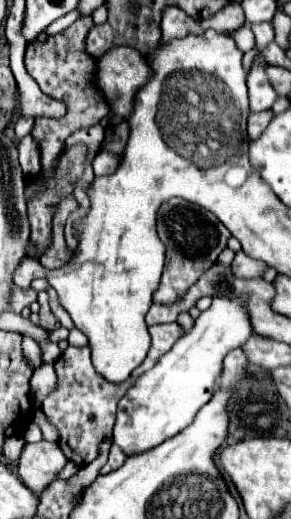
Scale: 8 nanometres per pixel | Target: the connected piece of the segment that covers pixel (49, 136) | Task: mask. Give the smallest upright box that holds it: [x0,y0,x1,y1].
[25,17,109,167]

